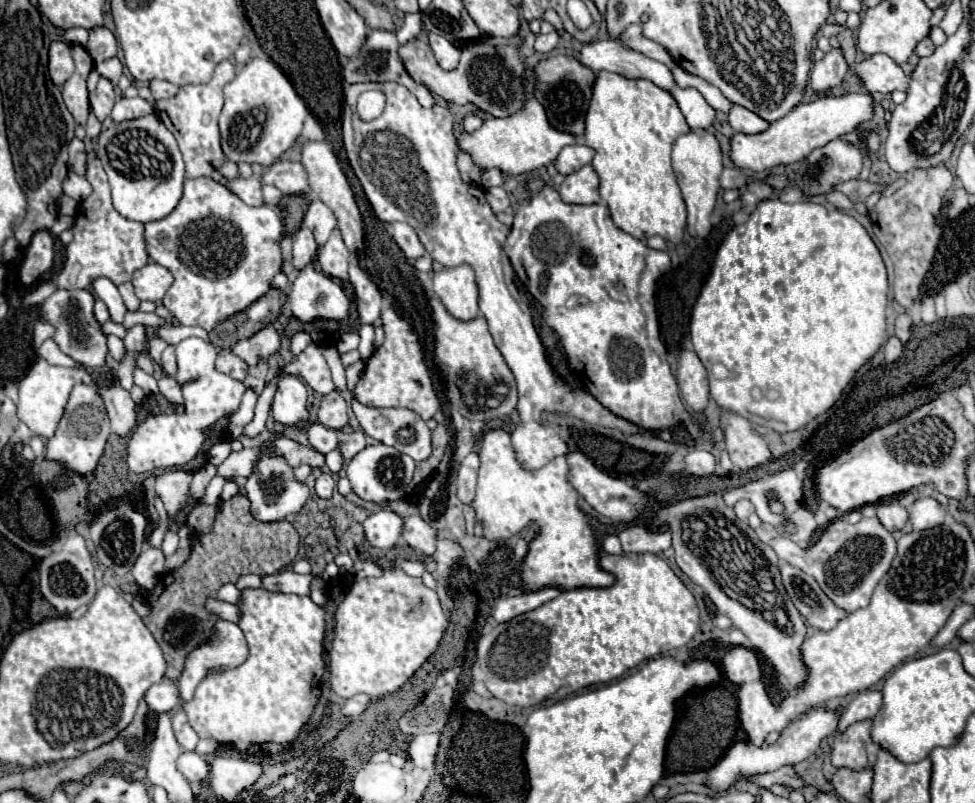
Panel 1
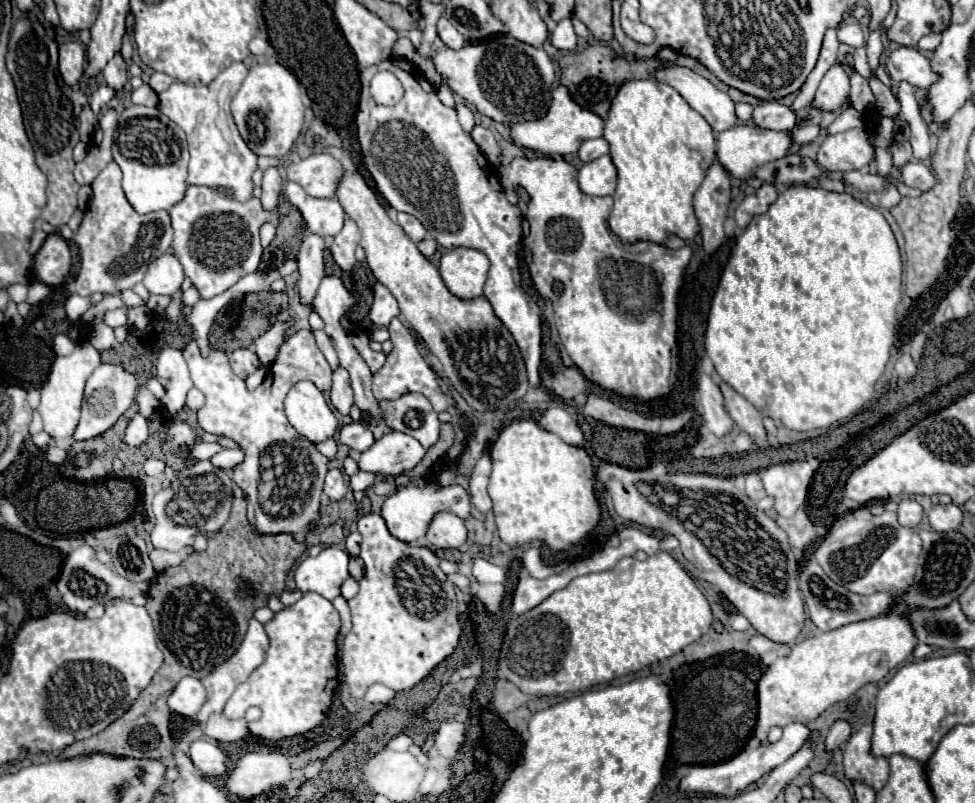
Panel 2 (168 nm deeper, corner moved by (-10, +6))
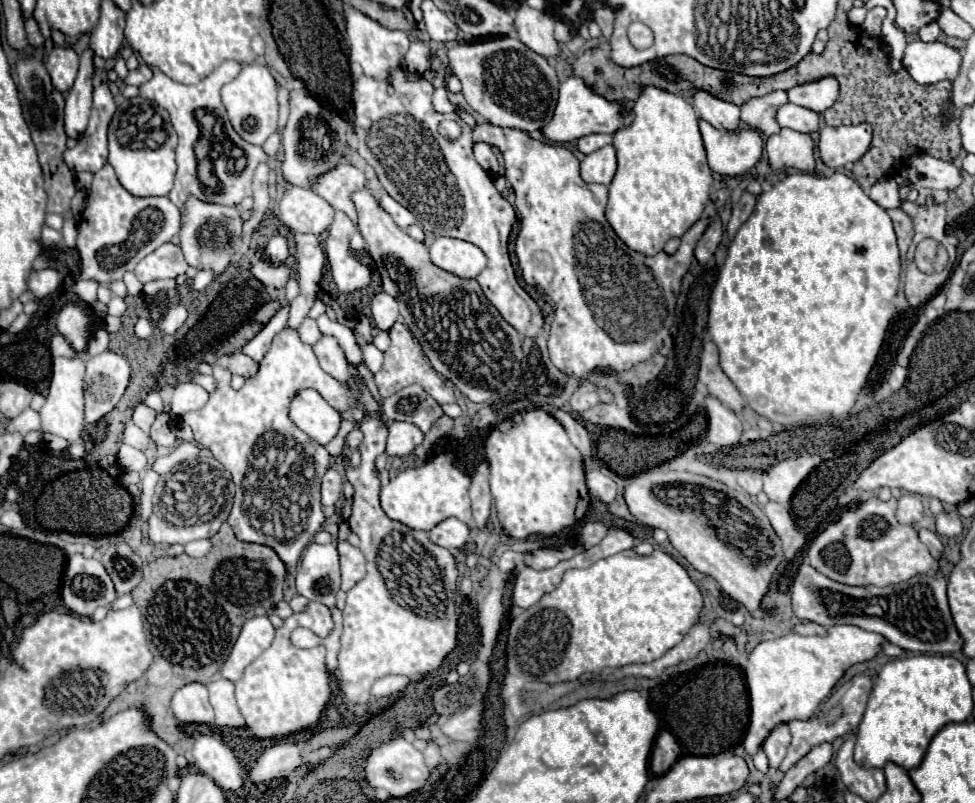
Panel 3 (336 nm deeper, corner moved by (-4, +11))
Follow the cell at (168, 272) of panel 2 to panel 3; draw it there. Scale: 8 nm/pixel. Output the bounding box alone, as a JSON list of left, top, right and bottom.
[134,242,188,284]

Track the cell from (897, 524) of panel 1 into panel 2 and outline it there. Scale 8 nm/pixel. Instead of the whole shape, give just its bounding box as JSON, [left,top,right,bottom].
[896,499,922,527]

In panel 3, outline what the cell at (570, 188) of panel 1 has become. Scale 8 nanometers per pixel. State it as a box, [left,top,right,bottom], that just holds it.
[580,146,616,184]

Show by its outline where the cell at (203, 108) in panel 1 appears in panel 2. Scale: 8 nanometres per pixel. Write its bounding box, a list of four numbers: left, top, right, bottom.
[158,63,256,199]

